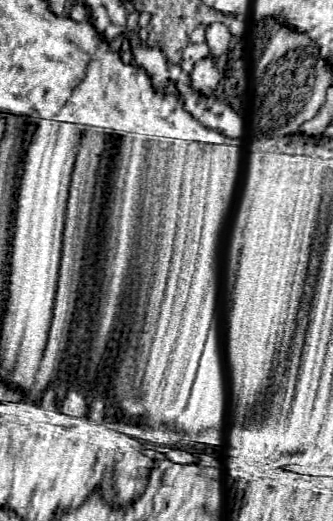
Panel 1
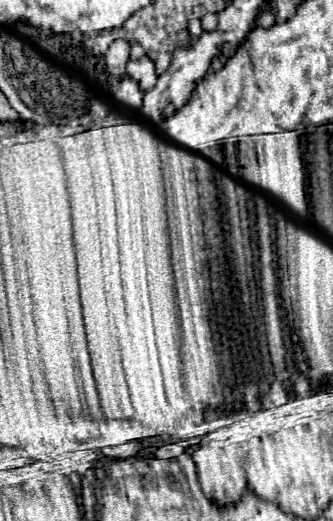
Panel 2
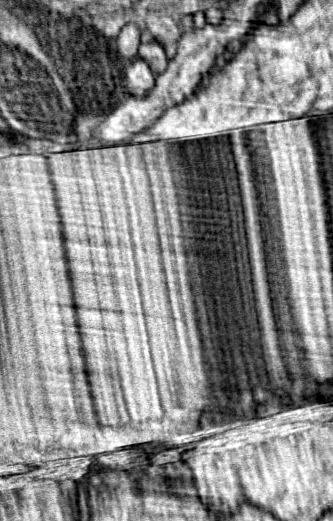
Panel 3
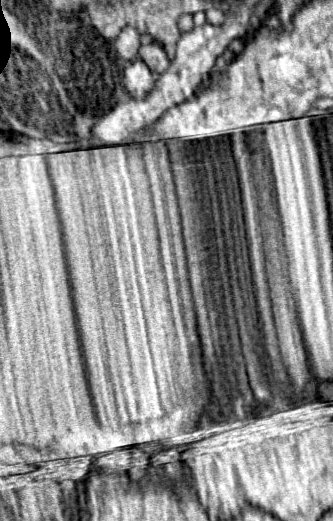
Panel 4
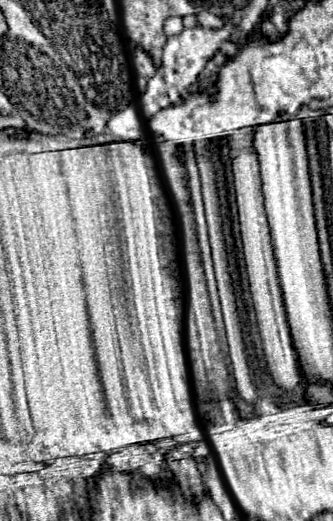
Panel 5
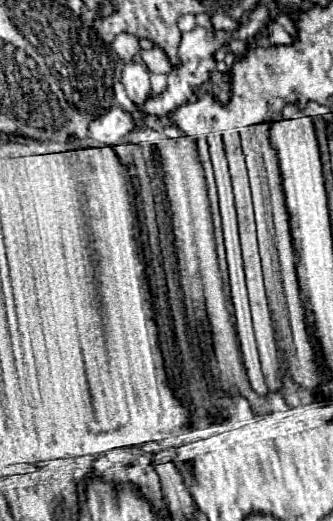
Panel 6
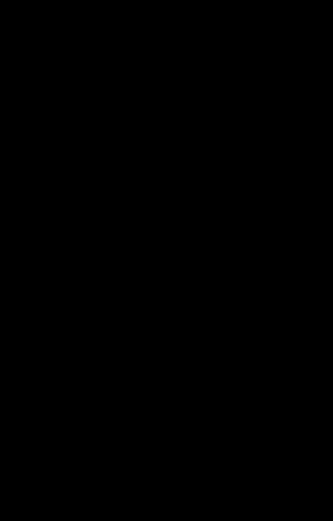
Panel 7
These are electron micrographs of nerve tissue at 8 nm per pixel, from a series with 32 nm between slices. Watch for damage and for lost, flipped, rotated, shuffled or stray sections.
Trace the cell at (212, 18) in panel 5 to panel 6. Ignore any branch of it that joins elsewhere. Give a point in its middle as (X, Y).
(221, 22)

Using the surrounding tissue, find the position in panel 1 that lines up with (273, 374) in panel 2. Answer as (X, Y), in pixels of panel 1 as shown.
(75, 383)

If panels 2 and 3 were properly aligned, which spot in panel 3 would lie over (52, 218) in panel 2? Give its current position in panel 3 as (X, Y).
(45, 229)

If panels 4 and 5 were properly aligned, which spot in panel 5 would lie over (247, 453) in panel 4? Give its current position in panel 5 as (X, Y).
(233, 457)

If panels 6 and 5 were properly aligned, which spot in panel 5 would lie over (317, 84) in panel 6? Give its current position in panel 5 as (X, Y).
(310, 86)

